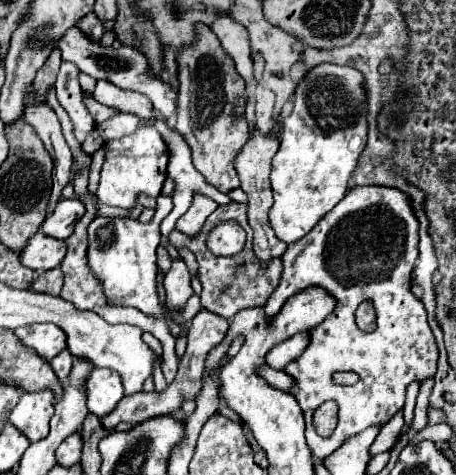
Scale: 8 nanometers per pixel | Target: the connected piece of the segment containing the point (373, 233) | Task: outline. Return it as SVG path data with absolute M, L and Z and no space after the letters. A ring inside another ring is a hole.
M364 185L364 187L348 189L344 199L330 213L326 213L306 237L290 243L286 253L282 255L284 271L282 271L280 285L274 291L274 295L270 295L270 301L266 301L264 305L268 319L274 313L278 313L278 309L286 303L288 297L296 295L298 291L310 285L320 285L328 289L338 301L334 313L322 325L314 327L314 331L310 331L312 337L310 337L308 349L284 369L296 379L296 387L292 389L292 395L298 399L304 411L306 443L314 459L330 457L338 447L342 447L348 441L348 437L364 431L370 425L388 423L388 419L404 407L406 385L416 379L424 381L426 377L434 375L436 361L438 361L436 339L426 321L424 303L412 293L412 269L418 257L418 229L420 229L420 223L414 213L412 201L406 193L402 193L396 187ZM366 299L370 299L376 307L378 327L374 333L360 331L354 321L356 307ZM334 371L356 371L360 379L354 385L334 385L332 383ZM330 399L336 401L340 407L340 421L332 437L320 437L312 427L312 413L324 401L330 401Z

